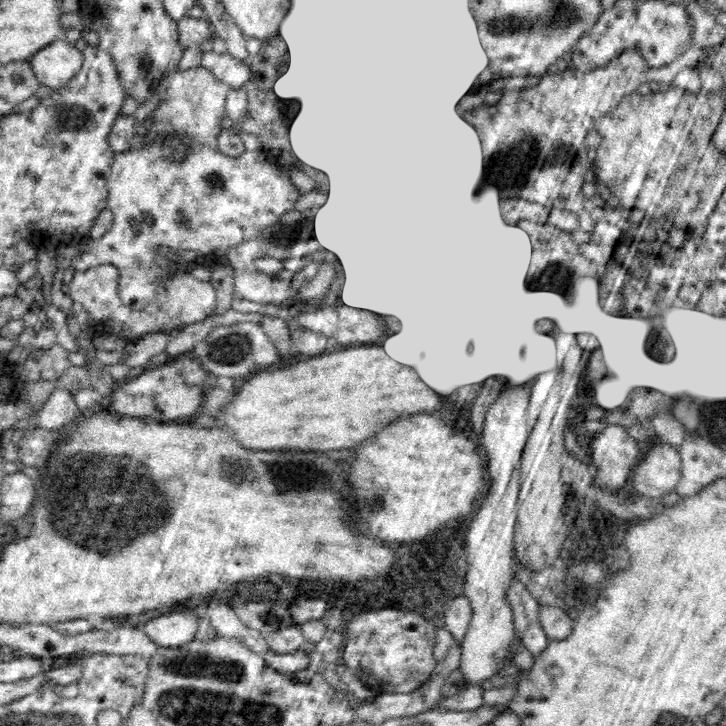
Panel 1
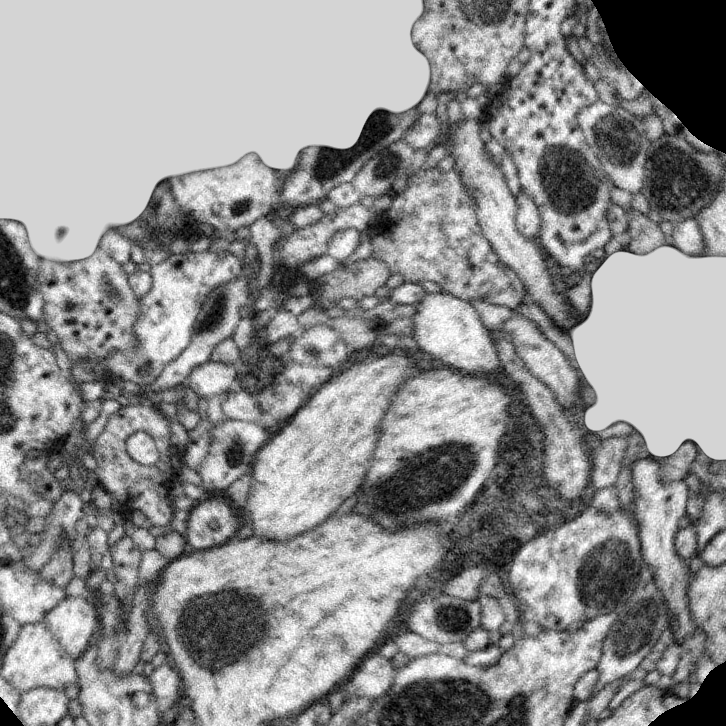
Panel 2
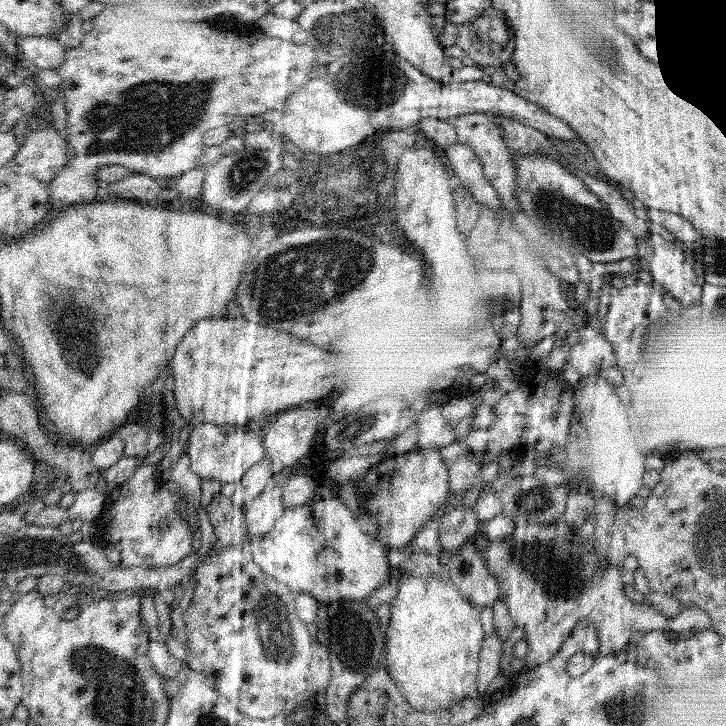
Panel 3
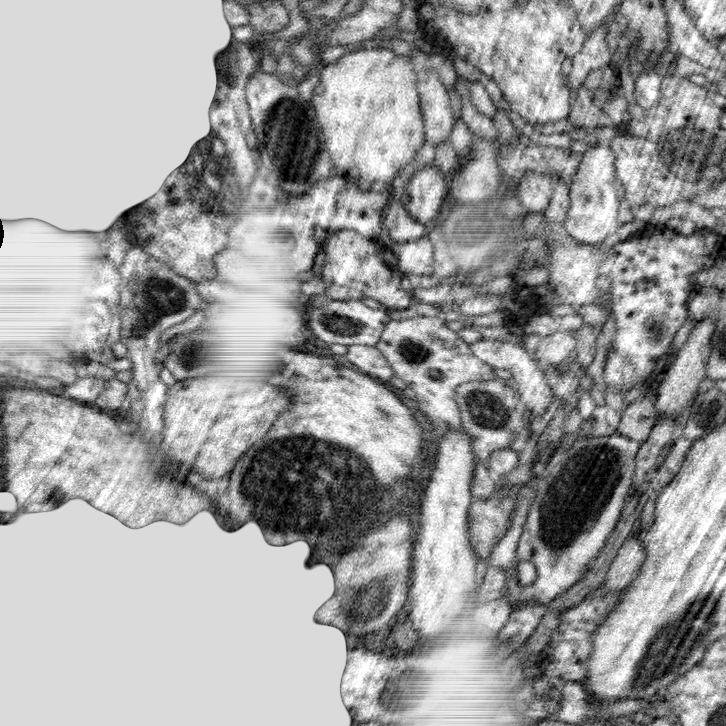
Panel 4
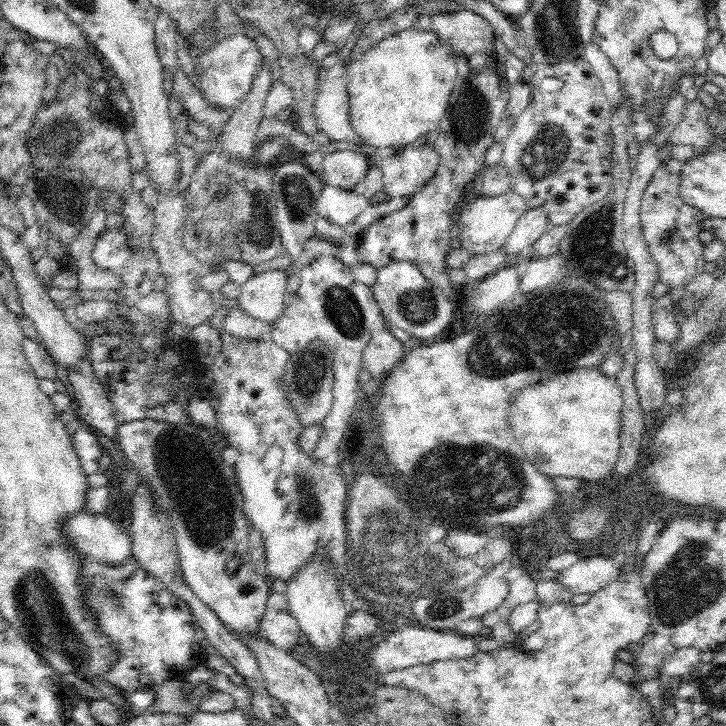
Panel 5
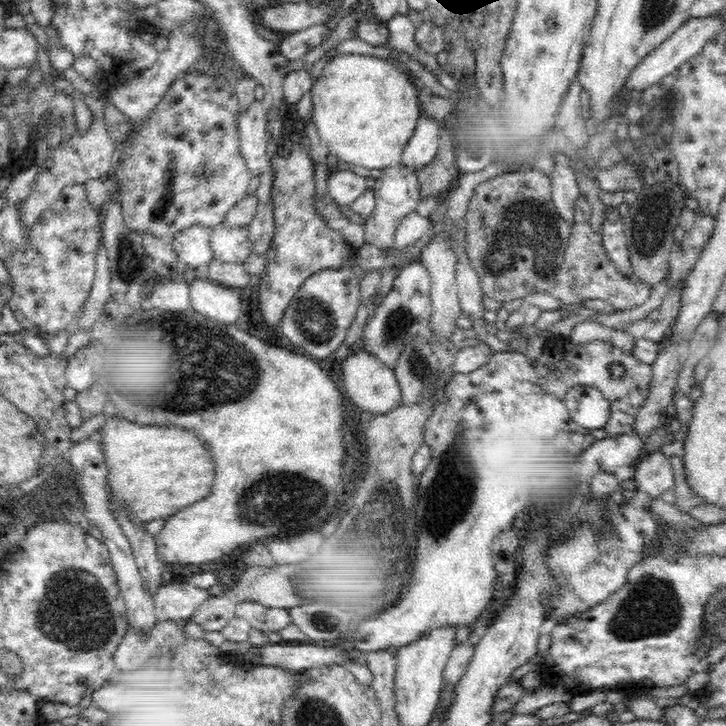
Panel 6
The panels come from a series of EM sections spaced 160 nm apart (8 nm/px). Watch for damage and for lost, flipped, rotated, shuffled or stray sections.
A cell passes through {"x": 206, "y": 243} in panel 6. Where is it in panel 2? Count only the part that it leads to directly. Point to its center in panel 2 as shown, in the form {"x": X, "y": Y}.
{"x": 212, "y": 378}

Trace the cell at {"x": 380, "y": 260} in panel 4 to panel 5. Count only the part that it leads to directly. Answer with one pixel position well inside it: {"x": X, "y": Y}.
{"x": 420, "y": 234}

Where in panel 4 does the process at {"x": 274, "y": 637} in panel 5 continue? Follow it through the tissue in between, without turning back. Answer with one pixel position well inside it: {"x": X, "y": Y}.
{"x": 490, "y": 619}

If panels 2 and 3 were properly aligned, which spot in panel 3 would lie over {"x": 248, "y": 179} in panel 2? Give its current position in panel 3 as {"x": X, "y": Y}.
{"x": 448, "y": 617}

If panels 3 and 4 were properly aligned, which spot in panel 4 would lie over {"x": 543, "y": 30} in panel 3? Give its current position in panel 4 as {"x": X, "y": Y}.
{"x": 599, "y": 694}

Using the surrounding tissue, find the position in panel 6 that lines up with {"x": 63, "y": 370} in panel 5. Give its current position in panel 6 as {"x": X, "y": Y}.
{"x": 671, "y": 387}

